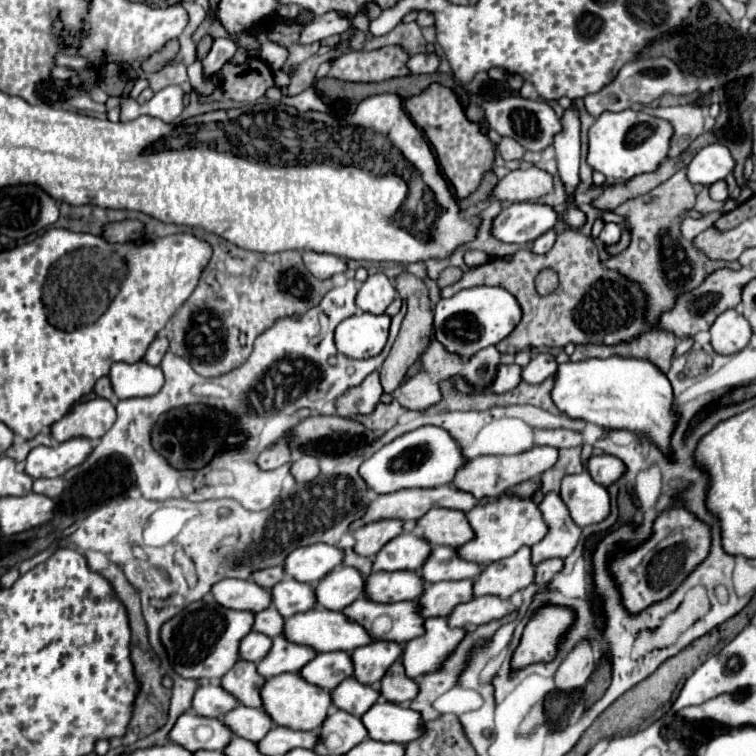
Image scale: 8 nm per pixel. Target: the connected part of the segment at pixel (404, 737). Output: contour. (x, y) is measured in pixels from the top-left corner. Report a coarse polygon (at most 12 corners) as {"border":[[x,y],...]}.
{"border":[[378,700],[362,718],[368,738],[406,744],[422,736],[408,706]]}

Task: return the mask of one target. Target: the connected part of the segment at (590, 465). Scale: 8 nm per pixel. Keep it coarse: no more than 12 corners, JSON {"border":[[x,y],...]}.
{"border":[[608,454],[590,456],[586,470],[594,482],[608,486],[626,470]]}

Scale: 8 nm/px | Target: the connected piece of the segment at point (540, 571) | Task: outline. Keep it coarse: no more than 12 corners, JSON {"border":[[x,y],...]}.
{"border":[[550,558],[536,566],[538,586],[548,584],[562,570],[562,558]]}

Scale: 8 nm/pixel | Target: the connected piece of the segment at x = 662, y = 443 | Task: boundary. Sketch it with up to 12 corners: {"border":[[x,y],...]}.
{"border":[[648,360],[558,366],[554,404],[668,452],[672,386]]}

